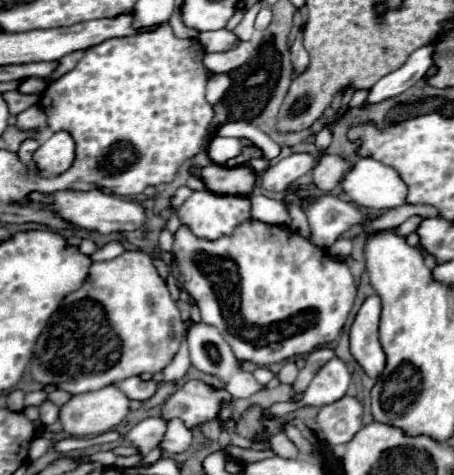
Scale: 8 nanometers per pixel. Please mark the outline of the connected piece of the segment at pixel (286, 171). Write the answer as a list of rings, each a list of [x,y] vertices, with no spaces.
[[[299,153],[299,155],[289,155],[285,159],[279,159],[275,165],[271,165],[263,177],[261,177],[261,185],[267,191],[285,191],[297,177],[301,177],[303,173],[311,171],[315,165],[315,159],[307,153]]]

